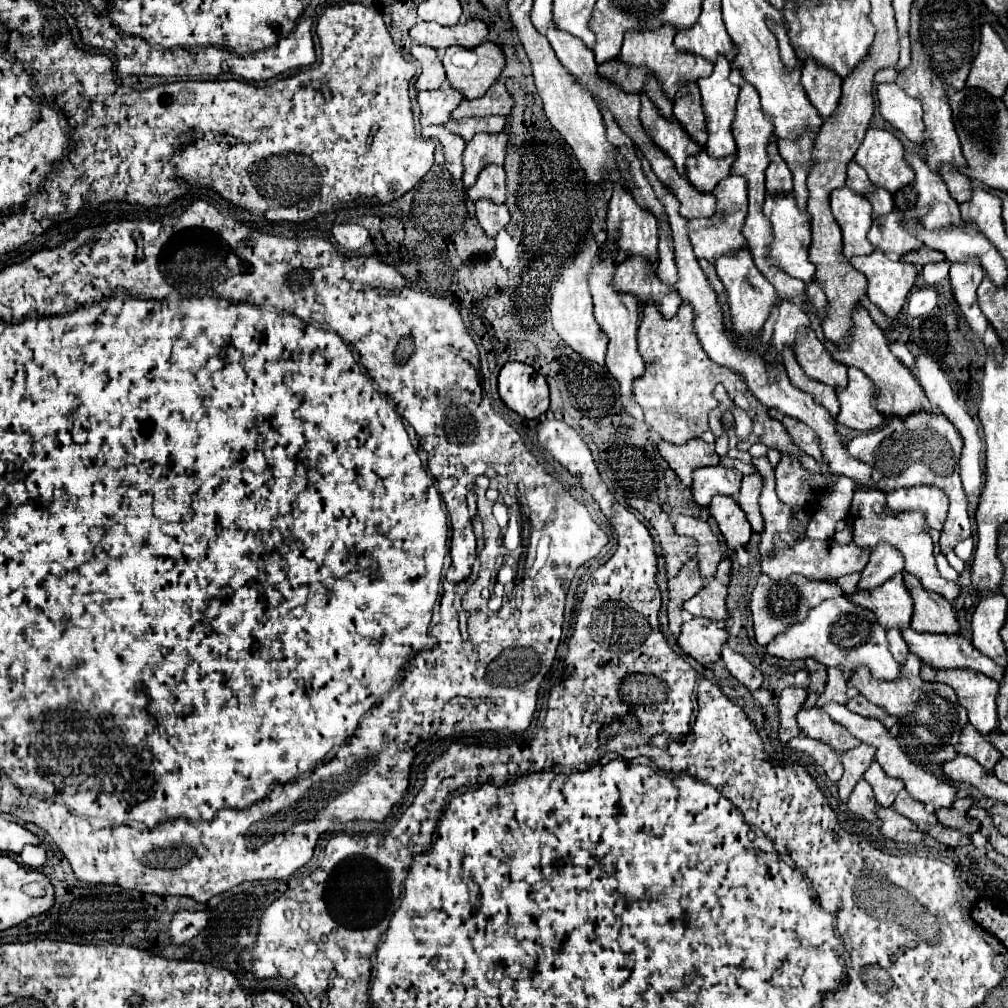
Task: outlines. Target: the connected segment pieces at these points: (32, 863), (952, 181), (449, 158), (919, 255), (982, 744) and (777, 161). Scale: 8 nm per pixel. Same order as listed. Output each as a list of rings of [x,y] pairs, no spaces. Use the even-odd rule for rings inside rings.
[[[28,845],[20,853],[20,861],[28,869],[38,869],[38,867],[42,867],[46,863],[46,849],[44,847],[36,847],[36,845]]]
[[[942,165],[942,167],[940,167],[940,177],[944,179],[944,183],[946,183],[950,195],[952,195],[958,203],[966,203],[966,199],[972,197],[970,181],[968,181],[960,171],[954,171],[952,167]]]
[[[444,125],[436,127],[422,127],[422,135],[428,139],[438,139],[444,147],[446,167],[452,173],[454,179],[462,179],[462,153],[466,147],[466,141],[460,135],[454,135]]]
[[[922,247],[922,249],[918,249],[918,251],[912,251],[912,253],[904,255],[902,259],[904,259],[904,261],[910,261],[910,263],[914,263],[914,265],[918,265],[918,267],[922,267],[922,265],[926,265],[926,263],[942,261],[944,255],[940,255],[940,251],[934,251],[934,249],[926,249],[926,247]]]
[[[970,723],[962,727],[960,741],[956,743],[956,753],[974,757],[986,771],[992,771],[996,761],[1002,757],[1000,751],[990,741],[986,741],[986,737],[980,735]]]
[[[772,137],[768,143],[768,155],[770,155],[770,165],[766,169],[766,191],[788,193],[792,189],[792,173],[788,171],[784,159],[780,159],[776,137]]]

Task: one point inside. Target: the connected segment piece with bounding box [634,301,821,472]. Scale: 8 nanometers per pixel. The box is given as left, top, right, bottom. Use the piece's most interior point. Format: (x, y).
(675, 392)

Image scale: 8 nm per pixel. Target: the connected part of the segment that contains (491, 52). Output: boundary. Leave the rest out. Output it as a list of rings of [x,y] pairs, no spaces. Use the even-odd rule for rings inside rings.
[[[484,41],[474,49],[450,47],[442,57],[446,77],[464,97],[482,97],[504,69],[504,53],[498,45]]]

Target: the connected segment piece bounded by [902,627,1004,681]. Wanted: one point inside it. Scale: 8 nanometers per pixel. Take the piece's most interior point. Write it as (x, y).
(945, 651)

